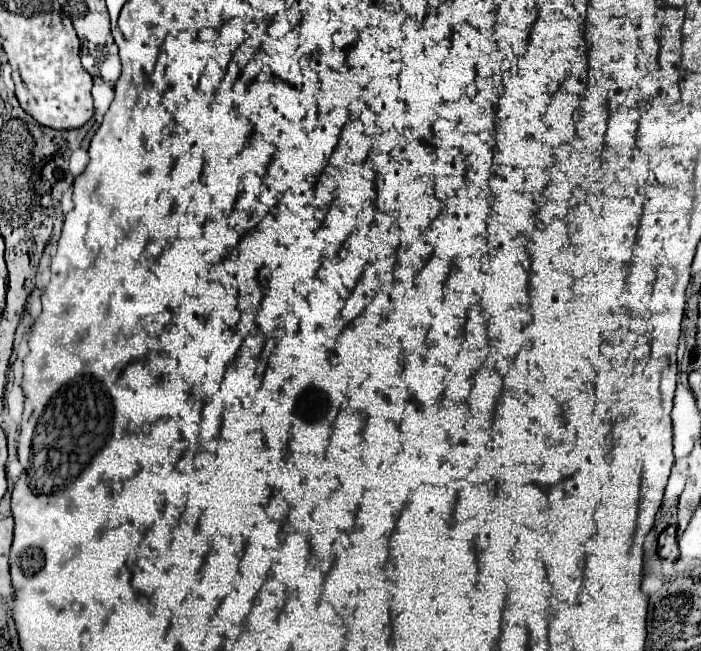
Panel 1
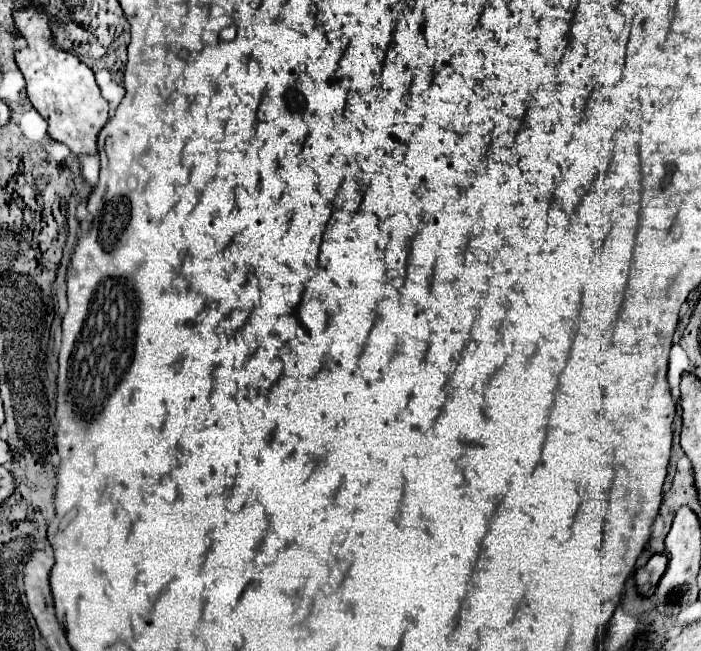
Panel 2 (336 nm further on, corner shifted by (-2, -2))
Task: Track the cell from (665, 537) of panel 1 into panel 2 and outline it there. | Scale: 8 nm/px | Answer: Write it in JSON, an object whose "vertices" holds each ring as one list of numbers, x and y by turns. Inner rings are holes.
{"vertices":[[652,555,648,559,648,563,634,573,634,583,636,583,636,589,642,597,654,595,658,579,666,571,666,565,668,565,668,559,664,555]]}

